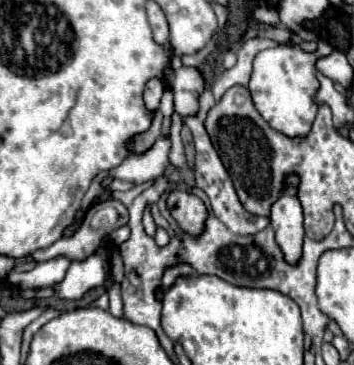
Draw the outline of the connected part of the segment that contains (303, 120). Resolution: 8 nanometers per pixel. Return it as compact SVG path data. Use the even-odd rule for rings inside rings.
M319 41L319 49L315 53L307 53L297 45L279 45L267 51L261 51L253 61L253 75L249 83L251 97L255 101L255 107L259 109L261 117L277 131L289 135L289 137L303 137L309 133L311 123L317 115L315 105L315 91L317 91L317 79L315 79L315 61L317 57L325 57L333 51L333 47L325 41Z

